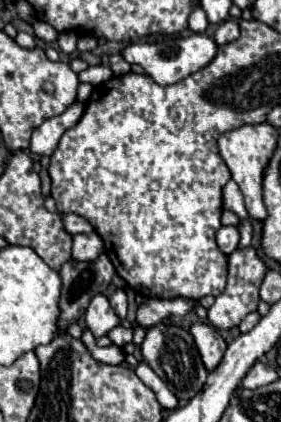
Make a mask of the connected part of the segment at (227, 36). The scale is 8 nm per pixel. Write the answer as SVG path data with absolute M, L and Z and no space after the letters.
M231 18L225 20L225 22L221 22L213 38L215 38L215 42L217 42L219 46L237 40L237 38L239 38L239 22L237 22L237 20L231 20Z

